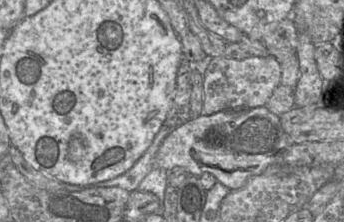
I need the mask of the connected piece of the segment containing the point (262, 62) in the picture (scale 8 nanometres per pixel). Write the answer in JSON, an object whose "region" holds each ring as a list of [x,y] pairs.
{"region":[[[272,55],[236,60],[224,56],[210,60],[204,78],[202,115],[223,110],[247,110],[265,106],[274,89],[281,84],[281,63]]]}

